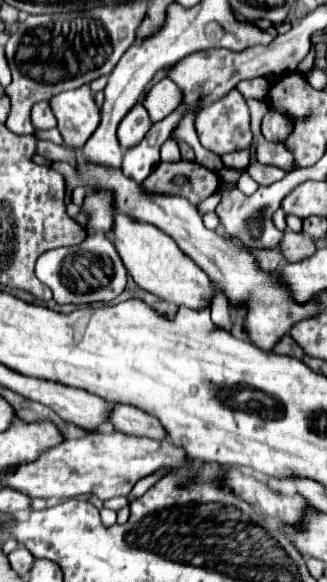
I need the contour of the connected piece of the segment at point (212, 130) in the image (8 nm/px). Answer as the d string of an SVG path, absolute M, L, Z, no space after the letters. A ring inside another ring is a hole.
M232 89L230 95L226 95L226 99L220 99L218 103L202 109L196 115L196 131L198 131L198 139L202 147L218 155L246 149L252 143L252 133L250 133L250 111L248 111L248 105L242 93L238 89Z

